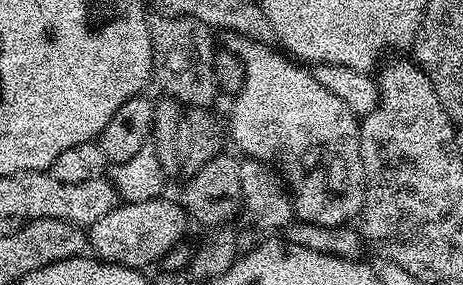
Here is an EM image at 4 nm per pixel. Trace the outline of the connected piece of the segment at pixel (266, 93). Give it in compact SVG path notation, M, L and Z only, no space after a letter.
M222 32L219 41L224 49L241 60L245 68L243 87L235 94L234 101L237 102L229 117L229 133L242 149L242 154L254 157L256 161L271 163L281 174L293 199L296 220L324 225L352 222L352 217L362 212L365 203L365 168L361 158L358 118L339 98L317 83L304 64L298 63L280 48L273 49L272 44L230 32Z

